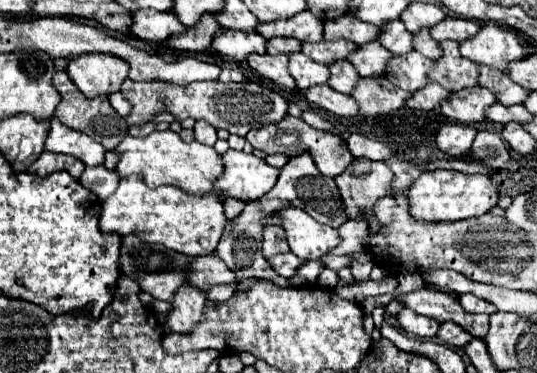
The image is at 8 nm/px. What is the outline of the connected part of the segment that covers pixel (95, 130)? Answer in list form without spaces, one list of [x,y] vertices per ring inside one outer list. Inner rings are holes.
[[[56,72],[56,76],[54,76],[56,88],[60,86],[60,82],[62,82],[62,86],[68,84],[68,88],[62,88],[62,90],[60,90],[62,100],[60,100],[60,104],[56,106],[54,116],[56,116],[62,124],[66,124],[68,128],[86,132],[86,134],[92,136],[96,142],[100,142],[106,150],[114,150],[114,148],[122,142],[122,138],[128,134],[128,128],[122,128],[122,118],[120,118],[120,116],[114,112],[114,108],[110,106],[108,96],[96,96],[96,98],[88,100],[88,98],[70,82],[70,78],[68,78],[66,72]]]

